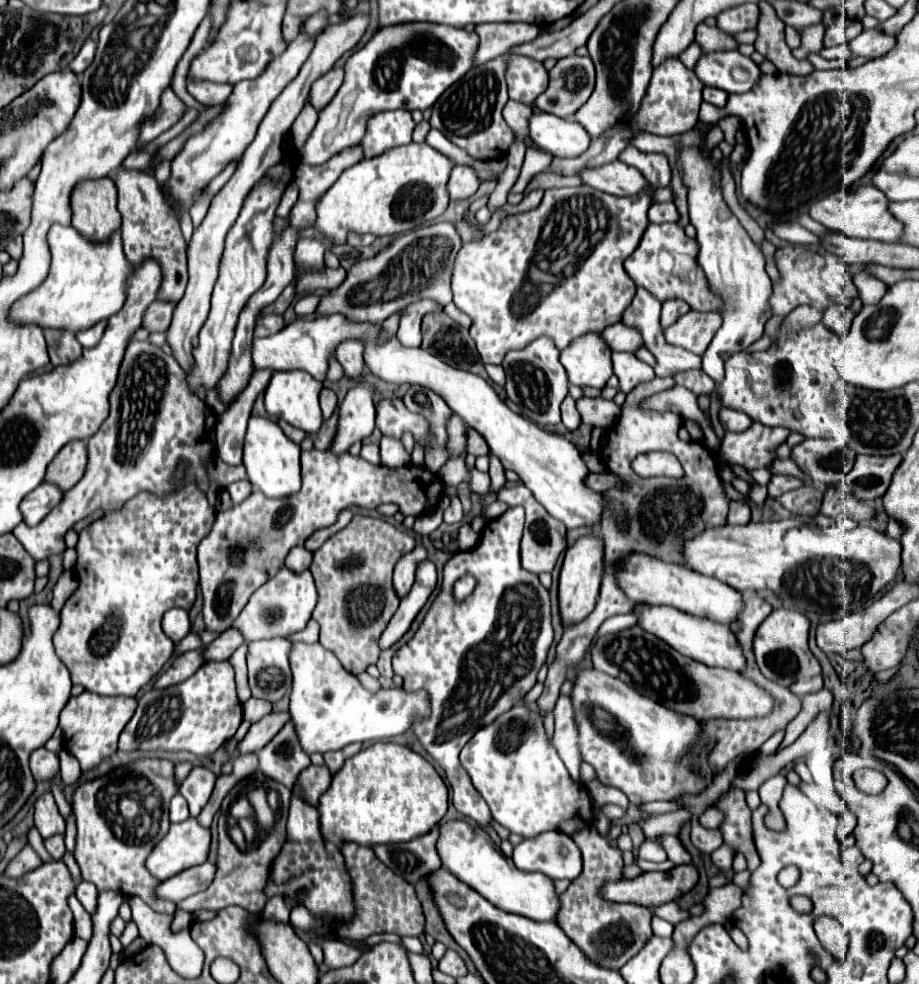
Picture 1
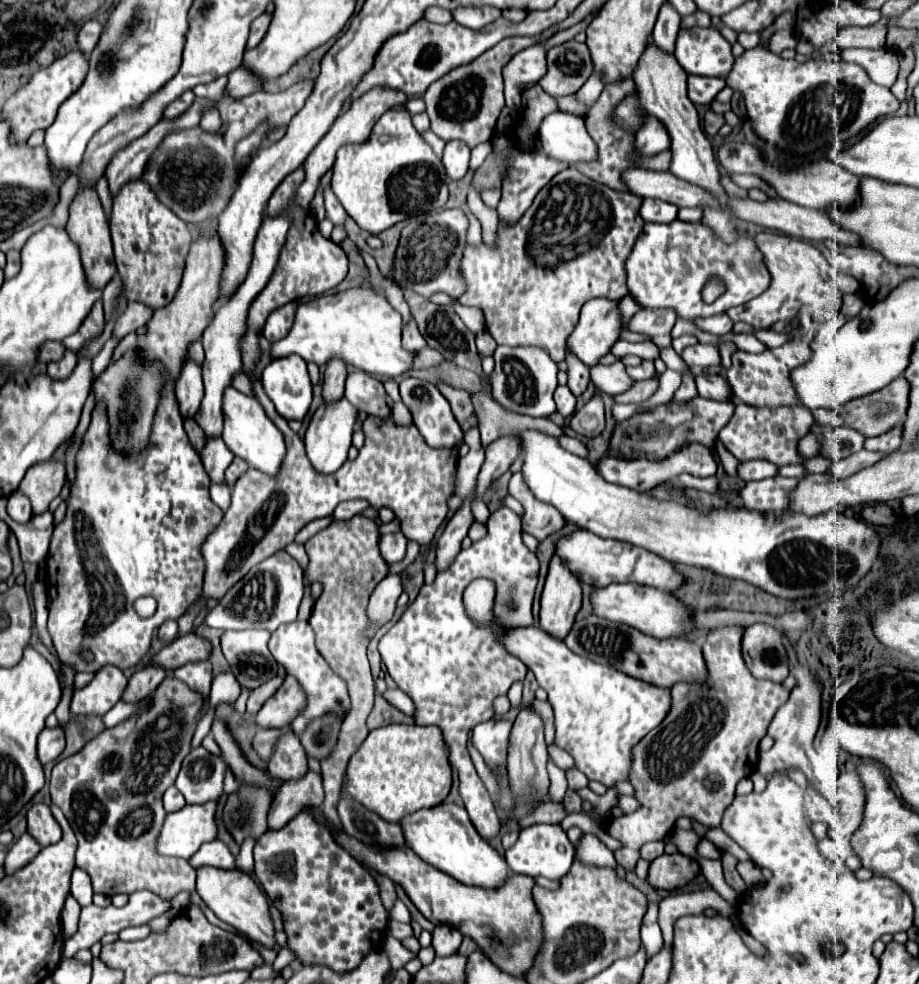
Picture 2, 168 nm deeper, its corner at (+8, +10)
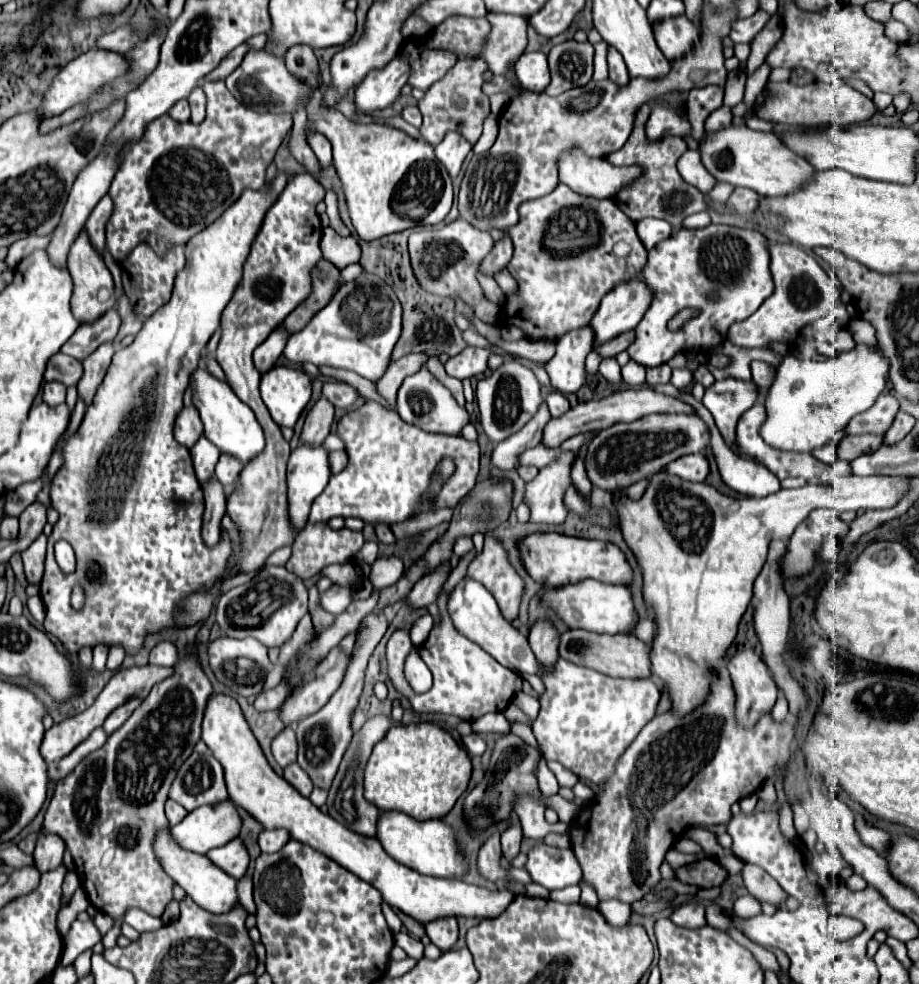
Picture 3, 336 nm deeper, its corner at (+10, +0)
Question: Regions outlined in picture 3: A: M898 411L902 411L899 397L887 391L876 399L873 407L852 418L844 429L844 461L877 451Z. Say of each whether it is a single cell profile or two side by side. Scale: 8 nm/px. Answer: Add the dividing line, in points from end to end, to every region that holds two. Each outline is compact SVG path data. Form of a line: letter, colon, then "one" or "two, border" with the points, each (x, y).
A: two, border (846, 435), (869, 433), (882, 436)

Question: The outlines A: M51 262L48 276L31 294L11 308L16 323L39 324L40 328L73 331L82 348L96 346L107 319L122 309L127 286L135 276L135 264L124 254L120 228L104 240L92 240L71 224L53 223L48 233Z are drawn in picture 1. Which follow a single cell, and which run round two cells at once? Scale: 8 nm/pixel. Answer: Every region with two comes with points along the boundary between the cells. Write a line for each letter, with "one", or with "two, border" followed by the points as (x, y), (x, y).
A: two, border (106, 320), (98, 320), (76, 334)

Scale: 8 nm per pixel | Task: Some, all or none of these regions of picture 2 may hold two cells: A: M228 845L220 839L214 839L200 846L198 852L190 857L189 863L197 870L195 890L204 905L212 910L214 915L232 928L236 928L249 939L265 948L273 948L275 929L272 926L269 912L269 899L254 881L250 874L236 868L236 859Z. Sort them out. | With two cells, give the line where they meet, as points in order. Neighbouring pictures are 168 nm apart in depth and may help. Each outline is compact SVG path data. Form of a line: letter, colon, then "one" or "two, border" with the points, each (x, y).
A: two, border (235, 868), (226, 869), (203, 865), (197, 870)

